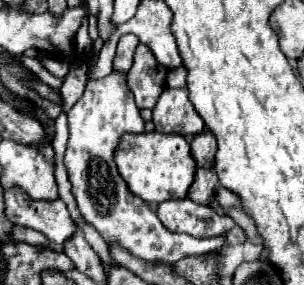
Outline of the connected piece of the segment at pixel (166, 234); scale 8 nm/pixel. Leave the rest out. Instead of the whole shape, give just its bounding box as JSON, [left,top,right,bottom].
[64,70,224,264]

